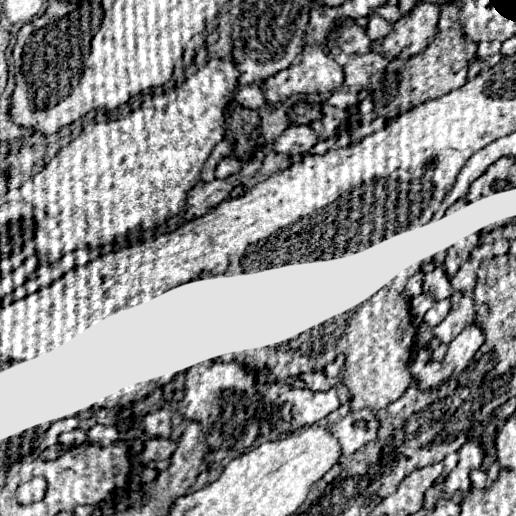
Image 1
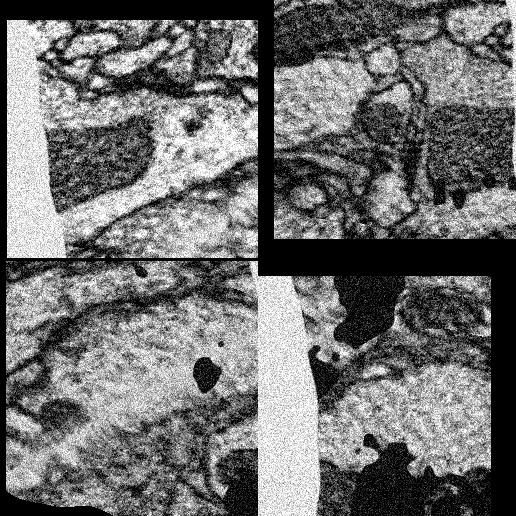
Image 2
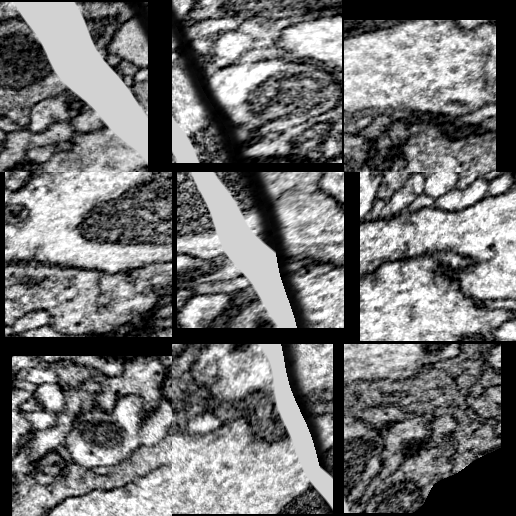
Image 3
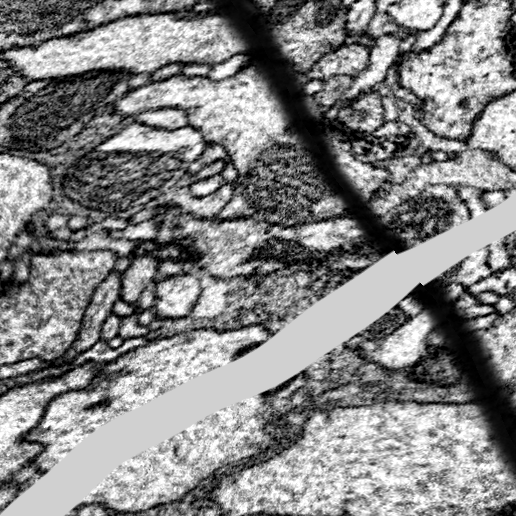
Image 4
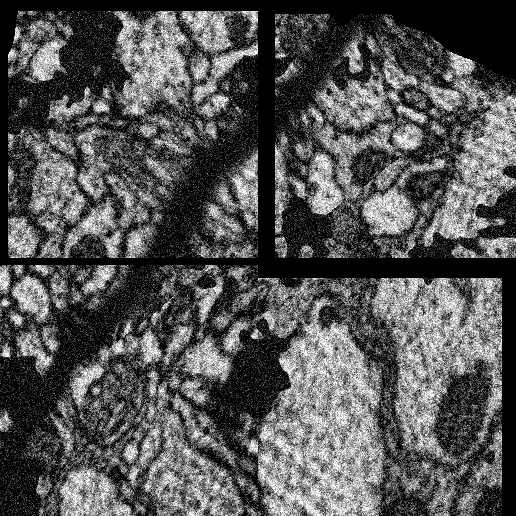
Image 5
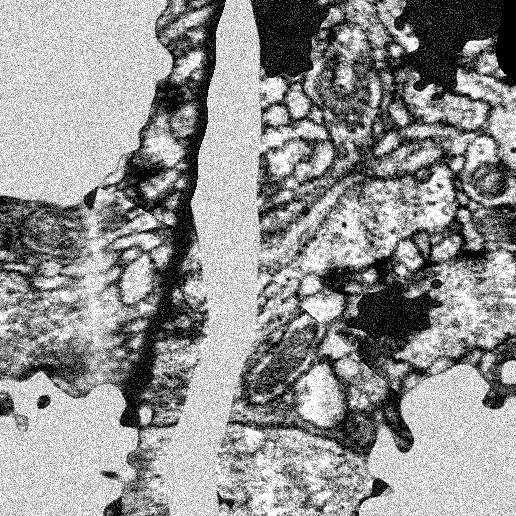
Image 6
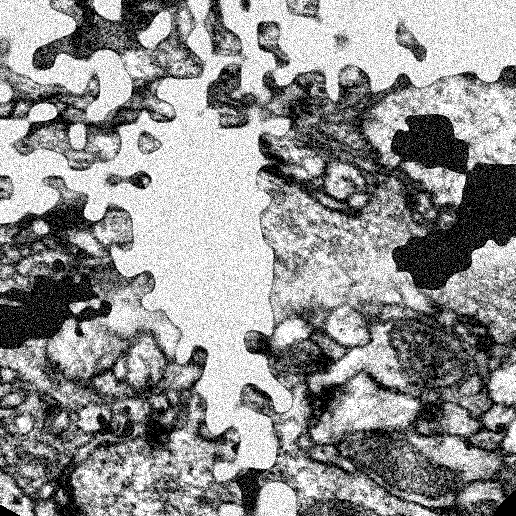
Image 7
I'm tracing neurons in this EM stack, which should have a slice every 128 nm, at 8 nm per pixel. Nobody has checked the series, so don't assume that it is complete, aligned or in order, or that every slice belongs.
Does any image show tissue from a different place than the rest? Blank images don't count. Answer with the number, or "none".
none

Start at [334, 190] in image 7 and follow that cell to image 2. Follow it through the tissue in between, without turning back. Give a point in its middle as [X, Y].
[389, 198]

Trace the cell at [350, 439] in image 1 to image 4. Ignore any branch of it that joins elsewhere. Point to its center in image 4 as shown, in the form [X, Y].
[167, 118]

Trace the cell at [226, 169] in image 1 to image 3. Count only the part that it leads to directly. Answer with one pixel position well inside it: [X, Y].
[198, 311]

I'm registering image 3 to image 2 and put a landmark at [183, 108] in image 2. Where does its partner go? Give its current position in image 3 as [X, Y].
[24, 190]

